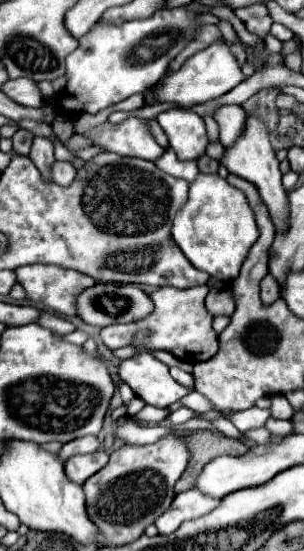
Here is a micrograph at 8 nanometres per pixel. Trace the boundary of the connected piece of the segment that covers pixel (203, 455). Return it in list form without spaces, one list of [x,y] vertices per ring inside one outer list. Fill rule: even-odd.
[[[194,431],[186,437],[186,443],[190,449],[190,465],[186,473],[180,477],[178,485],[174,487],[176,493],[182,493],[194,487],[196,477],[200,475],[206,461],[212,461],[220,455],[242,455],[248,449],[244,443],[230,439],[226,435],[216,435],[212,431]]]

